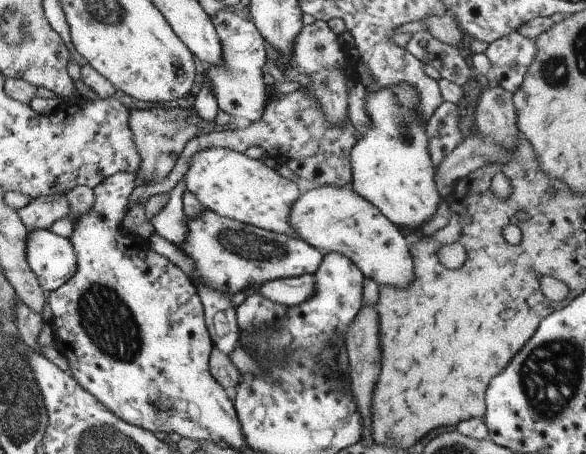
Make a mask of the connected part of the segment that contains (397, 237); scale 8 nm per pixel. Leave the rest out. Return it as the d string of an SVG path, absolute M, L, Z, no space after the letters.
M327 185L303 191L303 195L296 196L293 201L289 211L289 225L293 227L297 238L323 253L345 255L363 277L375 281L377 285L405 289L413 281L410 245L402 237L402 232L353 189Z

